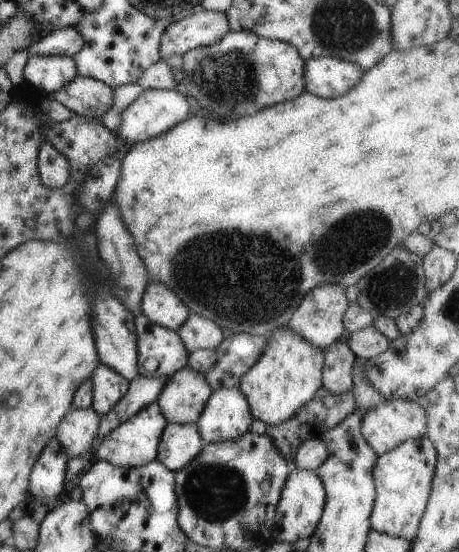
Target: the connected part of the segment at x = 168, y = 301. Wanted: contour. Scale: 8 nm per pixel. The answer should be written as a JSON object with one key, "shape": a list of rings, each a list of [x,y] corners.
{"shape":[[[148,280],[140,305],[141,313],[149,322],[175,332],[189,316],[180,298],[160,282]]]}

